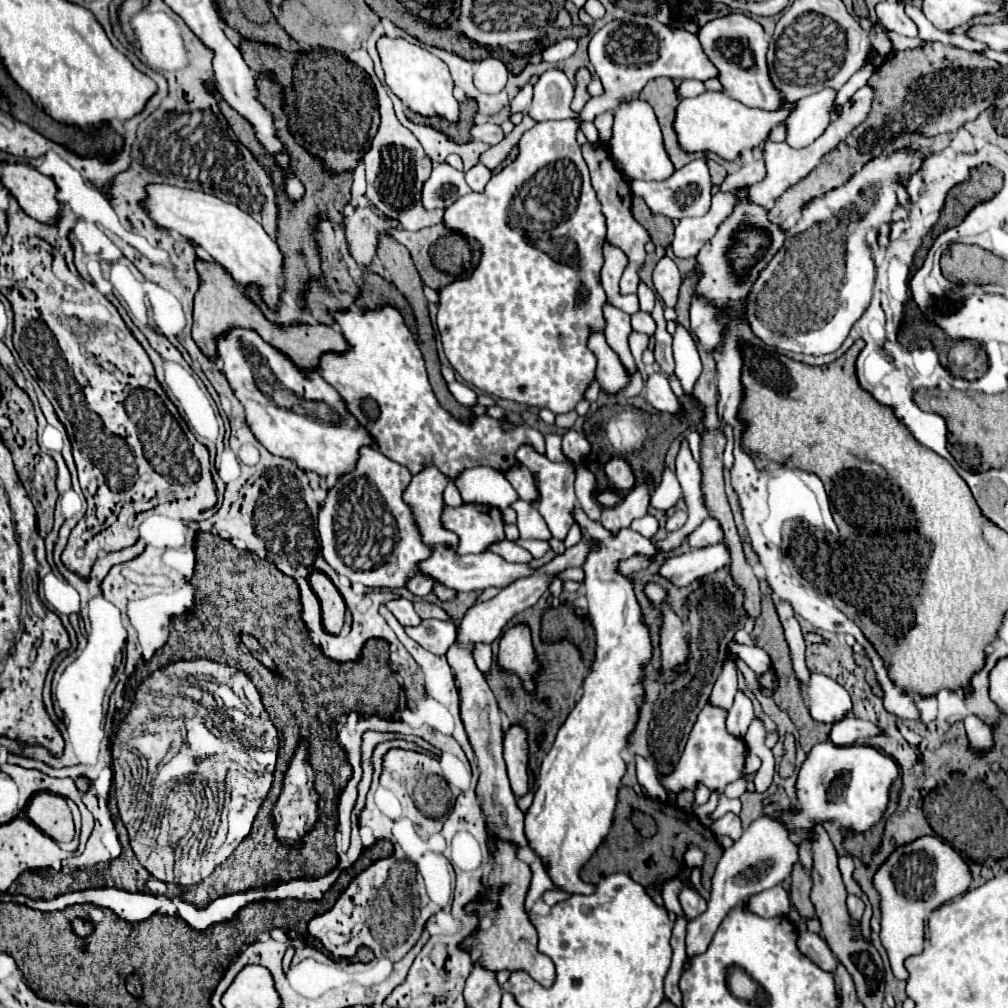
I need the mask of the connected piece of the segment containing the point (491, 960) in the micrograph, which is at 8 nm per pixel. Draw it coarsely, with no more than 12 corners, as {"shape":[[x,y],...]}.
{"shape":[[494,839],[486,895],[464,911],[478,927],[460,949],[494,973],[526,971],[554,985],[524,909],[532,871]]}

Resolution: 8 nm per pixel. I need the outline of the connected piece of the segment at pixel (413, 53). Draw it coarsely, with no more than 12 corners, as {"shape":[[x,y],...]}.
{"shape":[[402,37],[376,43],[386,85],[420,115],[458,121],[446,63]]}

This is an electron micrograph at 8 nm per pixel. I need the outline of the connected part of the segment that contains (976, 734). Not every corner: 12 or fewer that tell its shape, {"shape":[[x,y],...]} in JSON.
{"shape":[[976,715],[964,719],[974,751],[992,745],[992,731]]}

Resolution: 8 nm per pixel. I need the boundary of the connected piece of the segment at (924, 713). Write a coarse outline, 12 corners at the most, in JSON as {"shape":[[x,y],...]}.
{"shape":[[914,697],[920,709],[920,721],[928,723],[936,719],[936,697]]}

